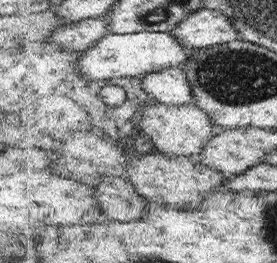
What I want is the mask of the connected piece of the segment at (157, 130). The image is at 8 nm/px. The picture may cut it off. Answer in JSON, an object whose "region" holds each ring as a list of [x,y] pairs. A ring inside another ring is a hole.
{"region":[[[161,102],[147,105],[143,109],[143,115],[139,119],[139,128],[144,135],[150,136],[155,144],[155,151],[194,159],[205,149],[205,145],[224,129],[219,127],[215,118],[207,110],[195,104],[168,105]]]}

